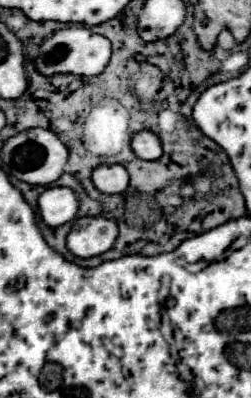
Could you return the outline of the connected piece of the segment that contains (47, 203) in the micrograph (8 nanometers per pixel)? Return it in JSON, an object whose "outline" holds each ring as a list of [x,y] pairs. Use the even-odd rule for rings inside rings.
{"outline":[[[67,187],[45,189],[39,195],[37,205],[39,205],[39,215],[41,215],[43,223],[49,227],[59,227],[59,225],[71,221],[79,209],[77,195]]]}

